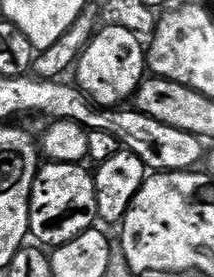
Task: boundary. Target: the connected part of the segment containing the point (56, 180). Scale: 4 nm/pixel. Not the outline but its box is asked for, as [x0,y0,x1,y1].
[29,161,99,249]

